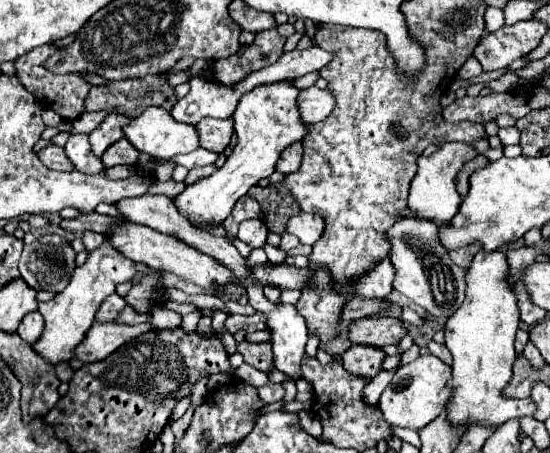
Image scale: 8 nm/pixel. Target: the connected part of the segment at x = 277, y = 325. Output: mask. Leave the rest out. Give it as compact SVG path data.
M242 284L246 288L246 296L248 296L248 304L256 310L262 312L266 318L266 328L270 330L270 344L272 344L272 352L274 352L274 368L280 370L284 376L298 380L302 378L302 370L300 370L300 362L304 356L304 346L308 340L308 328L304 324L304 318L298 316L296 308L292 304L272 304L262 288L256 288L256 284Z

